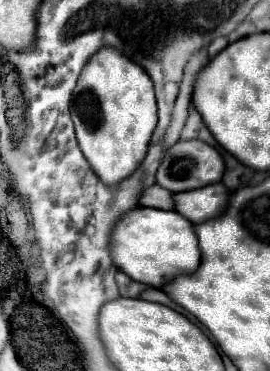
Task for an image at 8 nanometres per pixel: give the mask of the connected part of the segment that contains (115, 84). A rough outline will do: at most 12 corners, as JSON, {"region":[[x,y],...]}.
{"region":[[100,49],[72,95],[104,185],[128,179],[158,121],[148,73]]}

